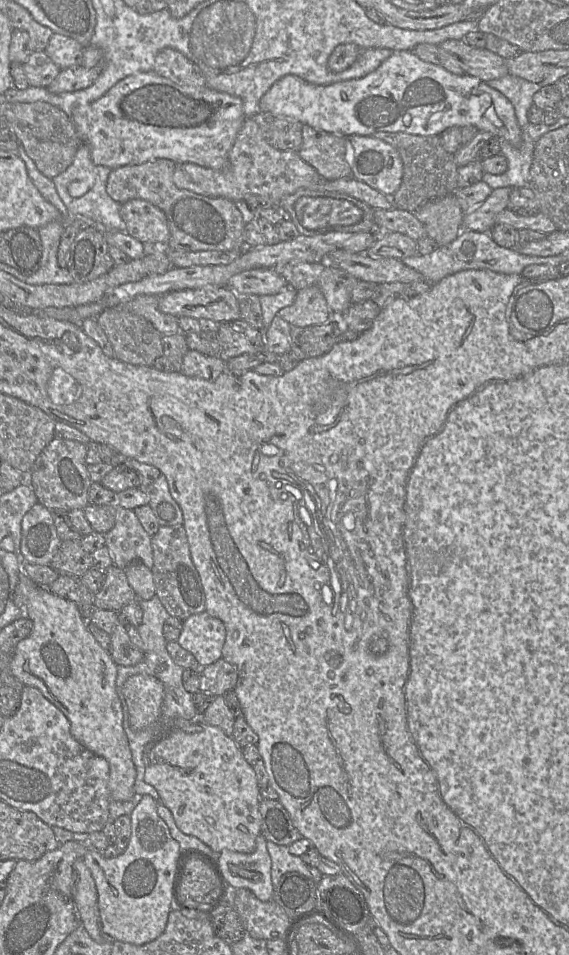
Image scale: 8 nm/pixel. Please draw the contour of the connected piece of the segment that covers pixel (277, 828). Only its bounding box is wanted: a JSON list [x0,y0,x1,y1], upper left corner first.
[259,799,303,846]

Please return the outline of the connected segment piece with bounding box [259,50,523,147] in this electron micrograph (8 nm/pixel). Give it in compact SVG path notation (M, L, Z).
M393 51L375 71L363 78L330 85L308 83L295 75L275 82L260 100L260 112L269 112L307 124L315 130L341 135L371 136L377 132L404 132L437 136L450 127L474 126L515 147L523 142L512 103L486 82L470 75L455 75L423 61L412 51Z

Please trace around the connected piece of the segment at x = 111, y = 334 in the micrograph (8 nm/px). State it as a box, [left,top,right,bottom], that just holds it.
[95,307,163,366]

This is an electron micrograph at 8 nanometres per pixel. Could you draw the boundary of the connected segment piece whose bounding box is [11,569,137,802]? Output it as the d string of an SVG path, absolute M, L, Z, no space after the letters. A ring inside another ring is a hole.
M21 569L19 585L27 598L26 617L33 622L33 630L21 640L11 661L11 672L24 686L33 686L52 702L69 720L71 735L86 749L107 760L110 768L108 789L111 801L136 799L134 784L136 768L127 735L123 729L123 709L116 691L117 667L110 653L106 652L87 629L77 605L35 584Z

